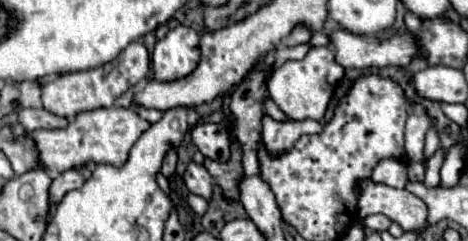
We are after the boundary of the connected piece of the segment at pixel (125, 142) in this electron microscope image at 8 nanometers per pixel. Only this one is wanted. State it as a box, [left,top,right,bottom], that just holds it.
[27,107,149,173]

